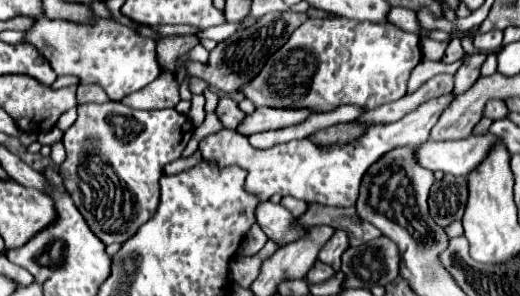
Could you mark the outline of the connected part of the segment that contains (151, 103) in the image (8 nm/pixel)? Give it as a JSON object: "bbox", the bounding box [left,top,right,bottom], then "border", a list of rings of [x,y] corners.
{"bbox":[122,71,178,109],"border":[[[170,71],[160,73],[160,77],[152,81],[148,89],[140,89],[140,93],[132,93],[122,99],[122,103],[132,109],[166,109],[176,107],[178,101],[178,83]]]}

